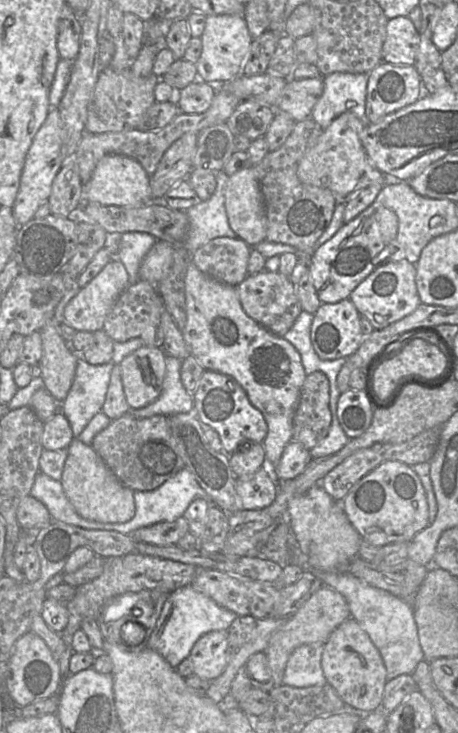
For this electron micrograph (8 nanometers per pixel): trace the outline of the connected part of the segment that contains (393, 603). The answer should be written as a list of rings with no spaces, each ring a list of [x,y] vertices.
[[[312,568],[306,570],[315,574],[324,585],[337,590],[345,597],[350,617],[358,622],[379,650],[387,671],[387,681],[402,674],[411,675],[418,663],[425,659],[414,620],[414,611],[409,602],[376,588],[348,572],[326,575]]]

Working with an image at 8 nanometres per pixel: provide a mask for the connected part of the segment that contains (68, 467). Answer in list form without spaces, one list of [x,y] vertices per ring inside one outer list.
[[[74,438],[67,449],[61,484],[76,512],[86,520],[99,523],[126,523],[132,520],[136,513],[134,491],[117,479],[92,445]]]

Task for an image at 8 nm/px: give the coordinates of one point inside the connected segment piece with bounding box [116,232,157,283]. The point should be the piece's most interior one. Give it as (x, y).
(132, 247)

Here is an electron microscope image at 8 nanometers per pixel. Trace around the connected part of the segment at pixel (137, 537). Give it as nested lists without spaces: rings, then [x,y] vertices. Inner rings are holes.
[[[184,516],[173,522],[160,522],[142,527],[129,534],[137,543],[158,546],[175,545],[189,532],[189,525]]]

